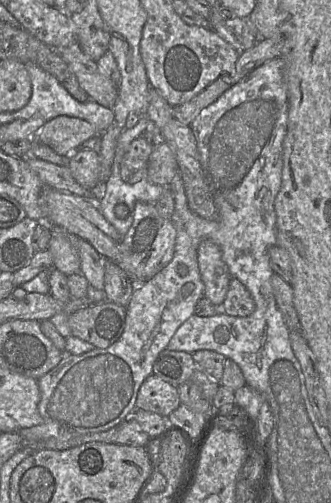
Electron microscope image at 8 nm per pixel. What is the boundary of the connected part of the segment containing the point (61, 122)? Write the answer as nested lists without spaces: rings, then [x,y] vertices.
[[[58,116],[45,122],[36,139],[56,153],[69,157],[96,136],[89,122],[70,116]]]

